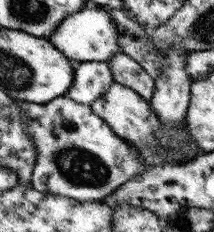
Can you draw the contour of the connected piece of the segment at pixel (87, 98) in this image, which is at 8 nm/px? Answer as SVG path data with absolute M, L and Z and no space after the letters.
M79 62L73 64L72 81L66 96L82 105L96 101L112 83L112 76L106 62Z

